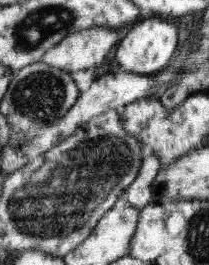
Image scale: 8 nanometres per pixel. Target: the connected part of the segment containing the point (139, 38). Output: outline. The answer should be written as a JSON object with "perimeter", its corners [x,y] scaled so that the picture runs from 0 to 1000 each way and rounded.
{"perimeter":[[[737,64],[660,79],[565,170],[550,196],[550,223],[569,238],[560,257],[593,272],[737,283],[823,234],[842,177],[852,177],[852,121],[823,72]]]}

